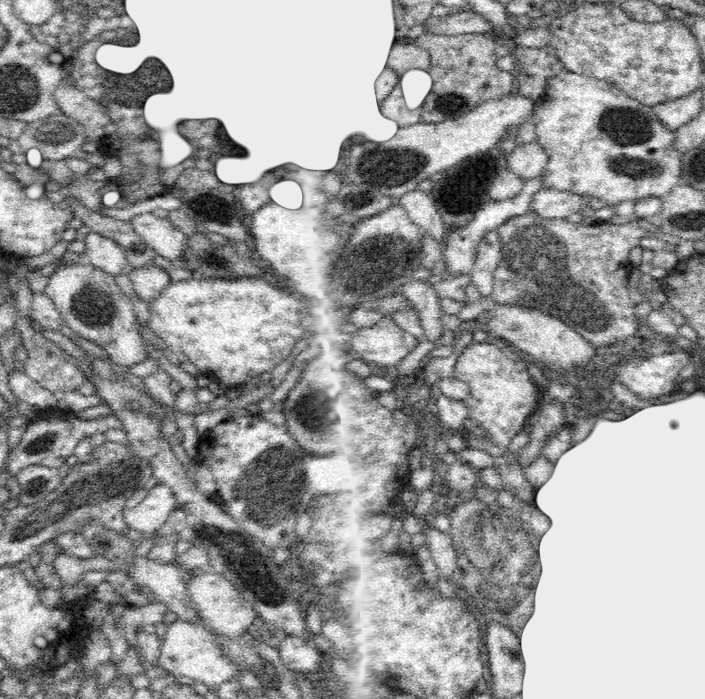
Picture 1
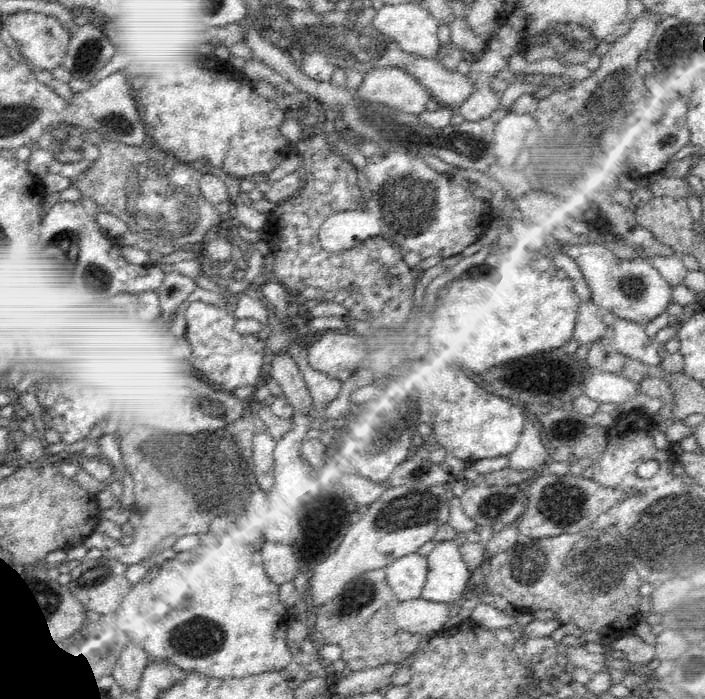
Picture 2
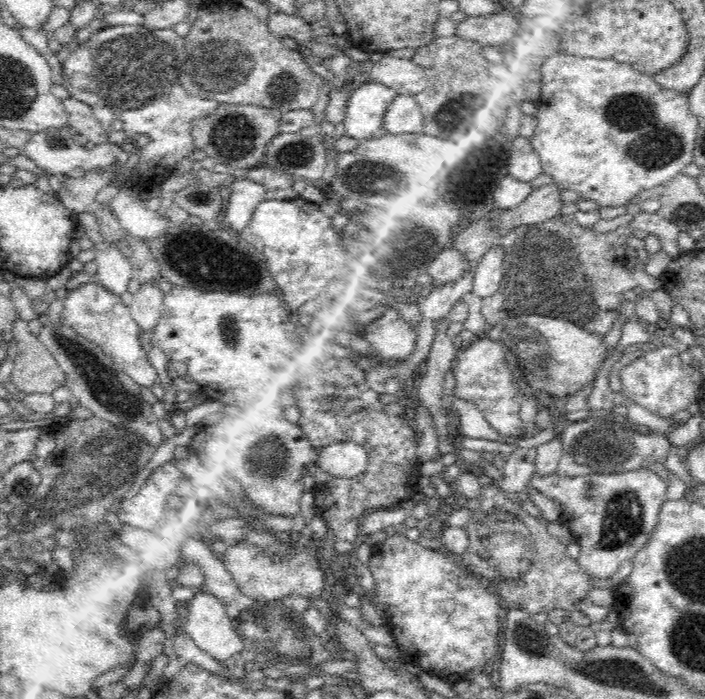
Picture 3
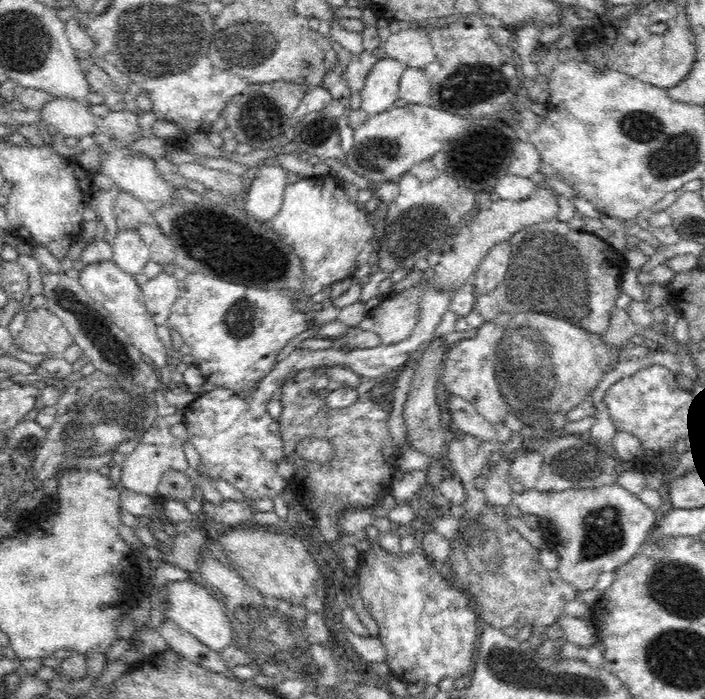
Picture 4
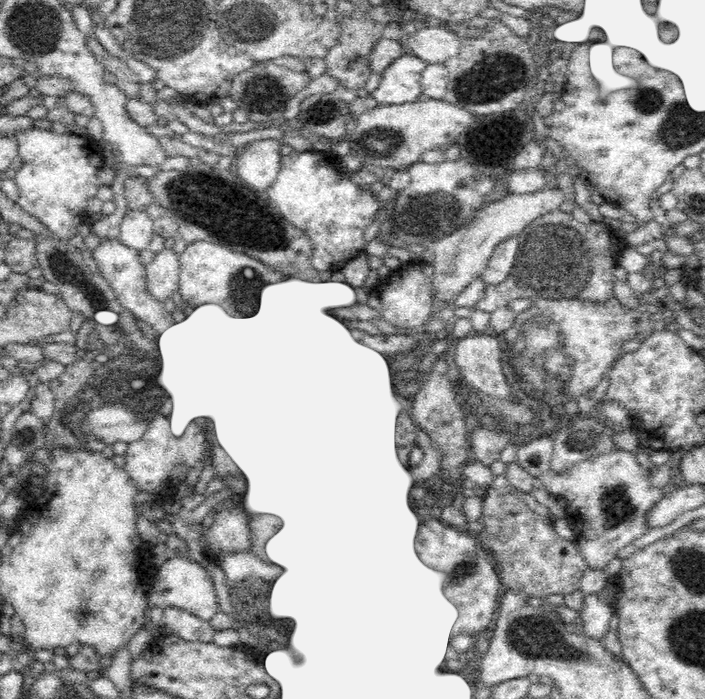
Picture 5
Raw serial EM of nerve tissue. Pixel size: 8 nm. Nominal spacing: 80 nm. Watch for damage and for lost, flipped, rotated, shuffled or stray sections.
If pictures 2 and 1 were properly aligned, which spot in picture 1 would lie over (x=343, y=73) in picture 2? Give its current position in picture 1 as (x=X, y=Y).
(x=270, y=638)

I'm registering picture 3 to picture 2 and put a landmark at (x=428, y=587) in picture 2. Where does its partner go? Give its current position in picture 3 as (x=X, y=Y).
(x=387, y=100)

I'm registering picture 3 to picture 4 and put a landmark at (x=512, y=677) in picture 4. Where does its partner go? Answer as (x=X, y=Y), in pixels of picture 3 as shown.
(x=543, y=658)

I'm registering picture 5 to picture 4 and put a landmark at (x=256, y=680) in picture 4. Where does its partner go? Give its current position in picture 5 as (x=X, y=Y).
(x=245, y=648)

